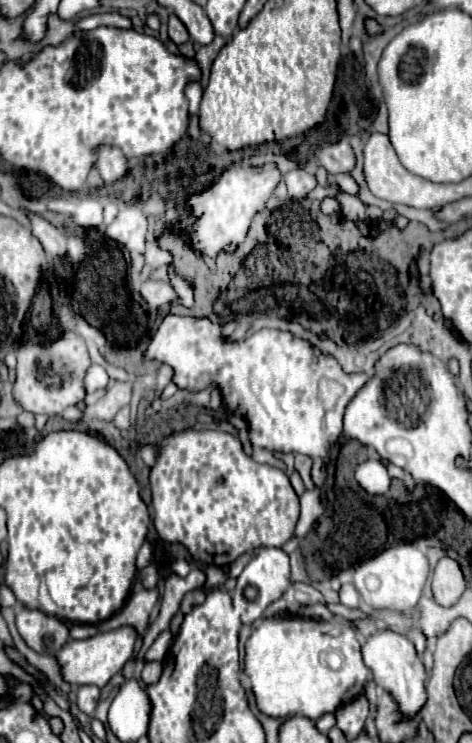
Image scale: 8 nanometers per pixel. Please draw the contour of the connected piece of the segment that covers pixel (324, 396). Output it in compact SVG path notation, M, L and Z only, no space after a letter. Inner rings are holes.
M174 314L162 320L156 336L148 346L146 358L170 364L176 370L174 382L180 388L202 390L206 388L206 384L218 386L226 408L234 414L244 416L244 420L250 424L250 442L254 448L266 448L270 452L300 452L312 458L324 458L328 454L328 448L340 438L342 416L348 402L370 380L368 374L342 372L332 356L324 356L320 350L312 348L300 338L294 338L290 332L264 328L246 340L226 344L220 336L220 326L210 322L208 318L182 318Z

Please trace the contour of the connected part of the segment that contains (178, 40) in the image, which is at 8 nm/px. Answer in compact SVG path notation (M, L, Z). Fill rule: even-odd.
M170 12L170 18L168 18L168 36L174 44L184 44L190 38L186 26L182 24L182 20L172 12Z

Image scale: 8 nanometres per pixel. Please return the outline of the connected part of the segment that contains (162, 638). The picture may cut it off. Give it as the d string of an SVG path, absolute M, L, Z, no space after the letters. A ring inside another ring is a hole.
M169 629L164 630L156 638L152 646L143 656L145 662L162 662L173 643L173 635Z

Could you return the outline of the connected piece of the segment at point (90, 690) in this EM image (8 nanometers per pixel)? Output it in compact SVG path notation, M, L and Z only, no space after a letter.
M80 686L78 696L76 696L76 706L84 714L90 716L98 706L98 698L100 698L100 688L98 686Z

